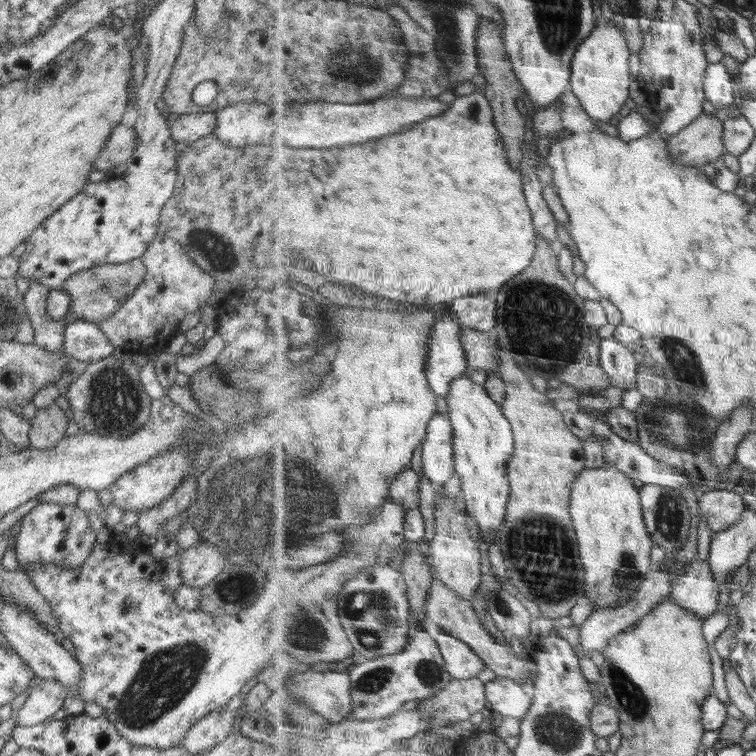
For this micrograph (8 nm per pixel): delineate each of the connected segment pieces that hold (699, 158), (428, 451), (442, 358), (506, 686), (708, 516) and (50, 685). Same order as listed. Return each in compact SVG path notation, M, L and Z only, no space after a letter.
M704 114L667 142L670 156L680 165L694 167L703 167L722 159L728 152L724 132L724 120L716 114Z
M438 414L432 419L421 457L423 471L436 488L444 486L457 473L455 428L449 415Z
M456 318L438 320L432 327L428 378L436 394L445 398L450 394L452 381L471 371L462 331Z
M497 676L487 683L487 697L490 709L503 716L522 720L534 706L532 691L516 680Z
M716 490L702 496L700 508L714 535L728 531L743 520L748 510L744 498L732 490Z
M34 680L28 698L17 712L17 724L34 726L52 718L60 708L63 708L67 696L66 688L56 680Z

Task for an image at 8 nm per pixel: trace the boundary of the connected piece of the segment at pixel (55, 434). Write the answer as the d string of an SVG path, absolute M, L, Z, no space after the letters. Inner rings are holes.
M58 404L37 409L30 421L30 447L40 450L52 448L66 435L69 419Z

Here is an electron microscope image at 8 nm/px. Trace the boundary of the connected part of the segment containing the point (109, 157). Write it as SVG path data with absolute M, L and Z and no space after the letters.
M118 124L110 134L108 141L98 153L98 157L92 161L94 171L107 172L109 174L121 170L128 159L132 158L132 151L136 147L137 139L133 128L128 128L124 124Z

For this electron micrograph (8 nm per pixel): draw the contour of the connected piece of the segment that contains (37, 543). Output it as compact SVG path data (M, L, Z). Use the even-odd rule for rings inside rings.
M39 504L21 520L20 532L16 536L16 552L19 564L28 566L46 566L54 564L60 568L80 568L88 560L94 545L97 544L97 532L90 525L83 511L65 509L58 504Z

